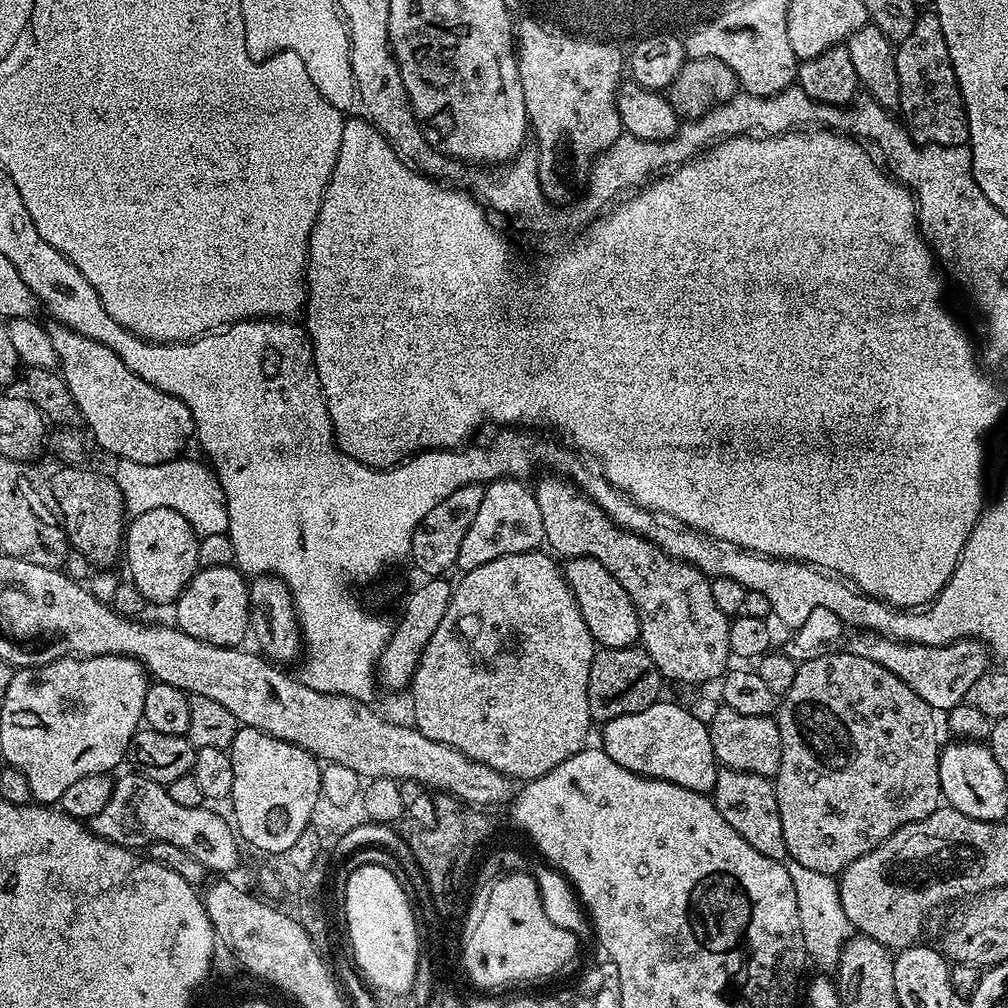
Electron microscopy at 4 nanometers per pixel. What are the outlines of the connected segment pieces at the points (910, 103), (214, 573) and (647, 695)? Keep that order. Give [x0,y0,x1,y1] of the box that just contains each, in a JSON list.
[[895,11,968,148],[174,564,250,647],[588,646,662,722]]

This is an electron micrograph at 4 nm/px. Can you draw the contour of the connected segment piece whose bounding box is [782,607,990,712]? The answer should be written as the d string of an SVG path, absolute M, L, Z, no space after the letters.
M815 607L802 626L796 628L789 636L790 640L782 650L792 660L803 662L824 656L826 653L843 651L850 652L856 657L870 658L886 667L896 677L904 682L935 712L949 712L967 699L968 692L978 678L989 669L990 653L987 645L976 638L955 640L954 643L934 647L929 644L916 644L908 641L890 639L880 636L868 629L849 631L844 640L846 626L832 610L826 607Z

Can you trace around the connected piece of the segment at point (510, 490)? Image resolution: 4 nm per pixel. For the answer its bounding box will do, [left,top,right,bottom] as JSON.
[456,478,545,573]

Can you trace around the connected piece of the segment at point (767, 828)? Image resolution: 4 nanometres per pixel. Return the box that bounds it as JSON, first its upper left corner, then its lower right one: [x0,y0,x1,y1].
[710,767,787,861]

